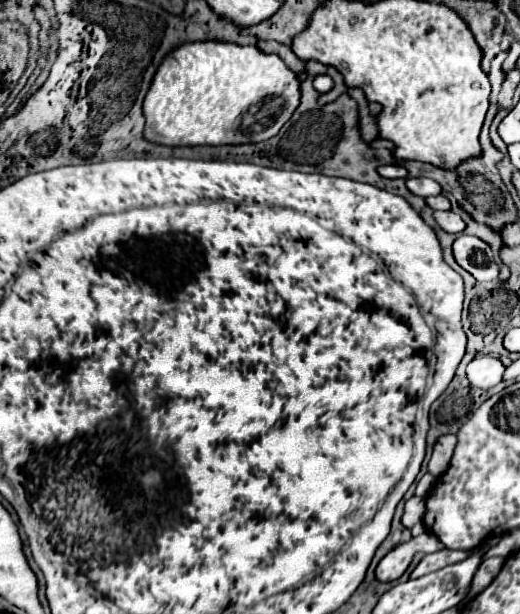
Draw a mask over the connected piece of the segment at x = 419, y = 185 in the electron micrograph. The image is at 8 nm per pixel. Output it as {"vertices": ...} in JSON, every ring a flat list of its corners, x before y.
{"vertices":[[406,178,406,186,412,194,422,196,422,198,440,194,440,184,430,180,430,178]]}

